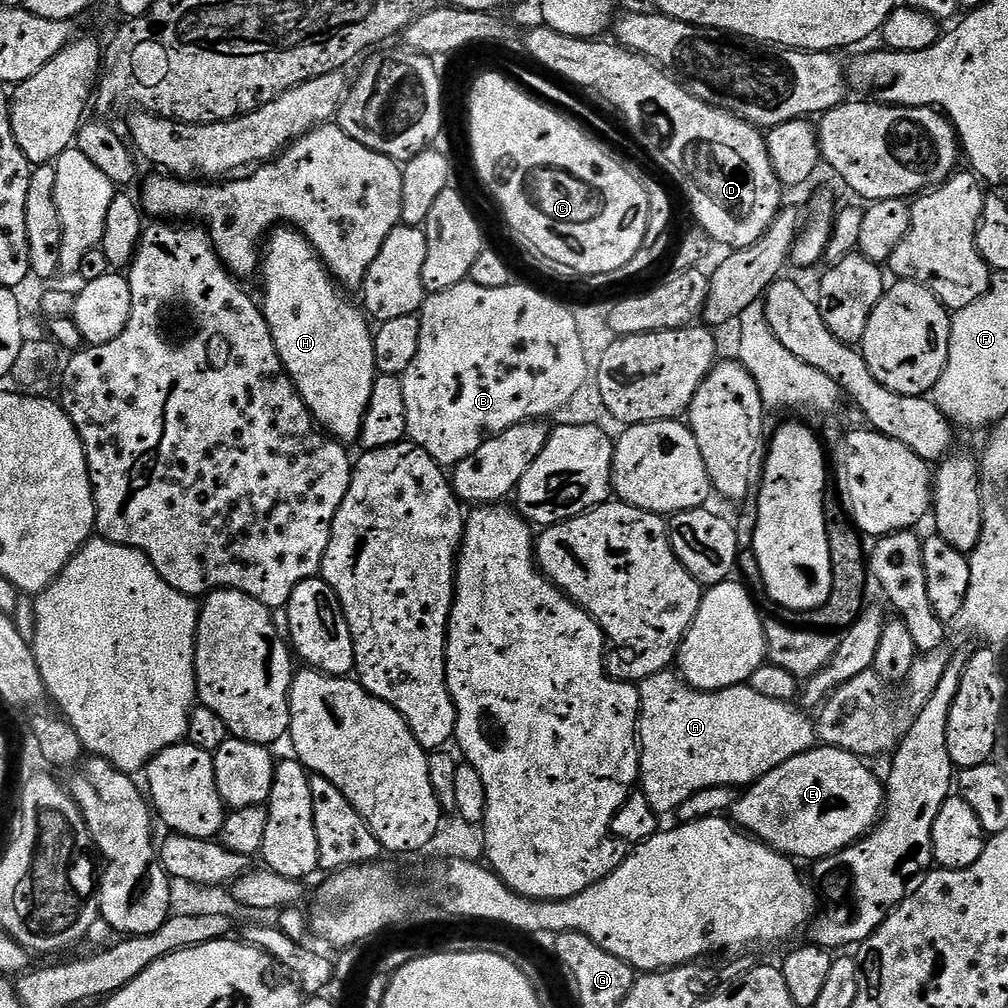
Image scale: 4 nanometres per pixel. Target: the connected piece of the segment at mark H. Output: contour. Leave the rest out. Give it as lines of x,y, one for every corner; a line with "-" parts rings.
291,226
277,227
267,237
262,276
263,272
262,311
288,377
327,435
341,442
359,441
378,375
369,317
344,297
345,289
325,268
312,243

